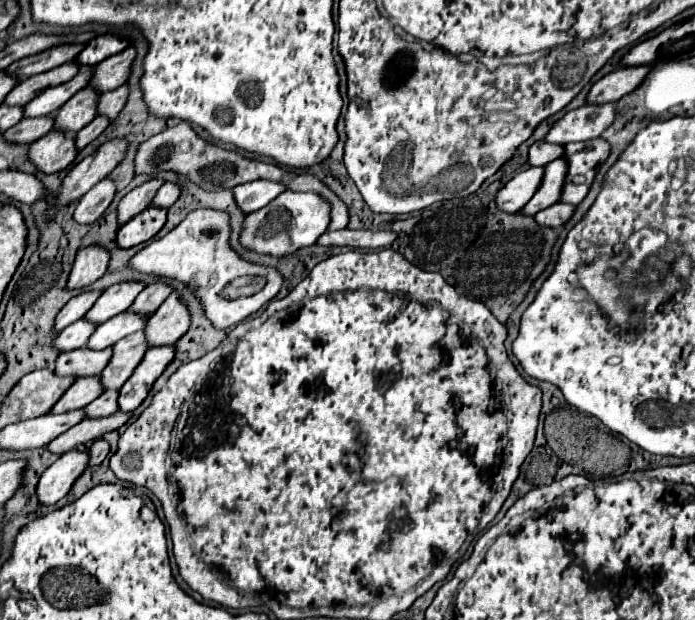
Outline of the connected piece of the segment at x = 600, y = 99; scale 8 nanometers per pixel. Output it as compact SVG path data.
M625 66L603 76L599 82L593 84L587 100L591 104L605 104L605 102L621 100L621 96L633 92L633 88L637 88L637 84L645 80L645 76L649 74L649 68L651 66Z

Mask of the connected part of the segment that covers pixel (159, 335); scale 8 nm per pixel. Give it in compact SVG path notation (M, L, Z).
M173 292L147 322L145 326L147 342L151 346L175 344L181 336L185 336L189 326L191 326L191 314L187 310L187 304L179 296L179 292Z

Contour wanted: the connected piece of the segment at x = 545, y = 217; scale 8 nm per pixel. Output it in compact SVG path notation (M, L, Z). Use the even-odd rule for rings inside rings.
M553 204L551 208L545 208L541 212L535 214L535 220L543 226L563 226L573 214L575 214L575 208L573 204Z

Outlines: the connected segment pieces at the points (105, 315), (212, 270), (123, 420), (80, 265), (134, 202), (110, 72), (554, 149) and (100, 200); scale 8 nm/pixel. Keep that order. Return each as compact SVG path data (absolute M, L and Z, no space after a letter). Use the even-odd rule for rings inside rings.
M125 280L125 282L117 282L113 286L109 286L101 294L101 298L95 302L95 306L87 312L85 318L95 324L107 322L109 318L125 312L143 288L145 288L145 284L137 282L137 280Z
M197 208L191 210L185 220L175 226L169 234L165 234L159 240L153 240L147 244L141 252L137 252L131 260L129 266L137 268L147 274L159 274L165 278L177 278L189 288L193 288L205 308L205 316L213 322L215 328L227 328L243 322L251 314L255 314L263 304L273 300L277 292L281 290L283 276L271 266L255 264L243 260L231 246L229 246L229 234L231 234L231 224L229 224L229 214L223 210L211 210L211 208ZM237 276L263 276L267 280L265 288L253 296L245 298L235 298L229 300L223 296L225 284L229 284Z
M119 410L119 412L115 412L111 416L103 416L103 418L85 418L83 422L75 424L67 432L63 432L59 438L55 438L53 442L49 442L47 444L47 450L61 456L61 454L77 448L79 444L87 444L91 440L101 438L107 432L113 432L113 430L121 428L123 424L127 424L127 420L131 416L133 414Z
M99 244L83 246L77 252L71 276L69 276L69 288L87 288L91 286L97 278L101 278L107 272L111 254L107 248Z
M149 180L137 188L133 188L129 194L123 196L123 200L119 202L119 226L123 226L125 222L129 222L133 216L137 216L139 212L143 212L151 202L153 202L153 194L157 194L157 190L165 184L165 180Z
M129 46L123 52L105 58L101 64L97 64L89 86L95 86L101 94L123 86L131 76L131 66L133 66L135 56L137 56L137 50Z
M545 140L535 142L529 148L529 164L531 166L545 166L545 164L549 164L549 160L561 158L561 152L565 152L563 144L549 144Z
M103 178L79 200L75 208L75 220L79 224L93 224L109 208L113 196L115 196L115 182L111 178Z

